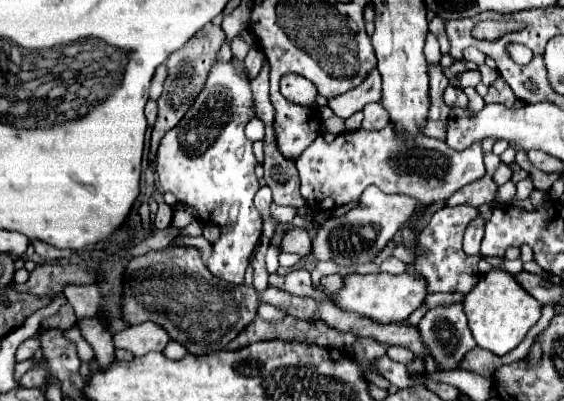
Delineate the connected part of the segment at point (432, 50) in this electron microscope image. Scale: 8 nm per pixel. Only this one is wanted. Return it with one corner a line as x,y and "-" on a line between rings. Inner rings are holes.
428,33
428,35
426,35
424,57
428,59
428,63
440,63
440,57
442,57
442,53
440,53
440,47
438,47
438,39
436,39
432,33

